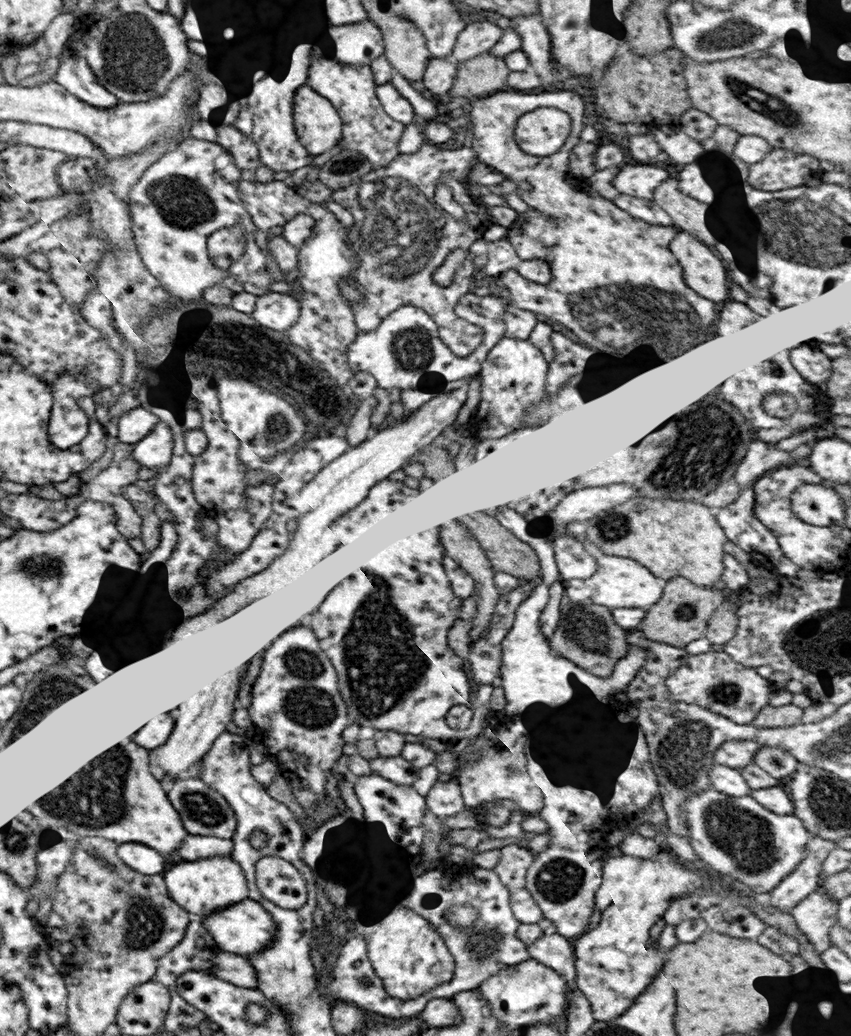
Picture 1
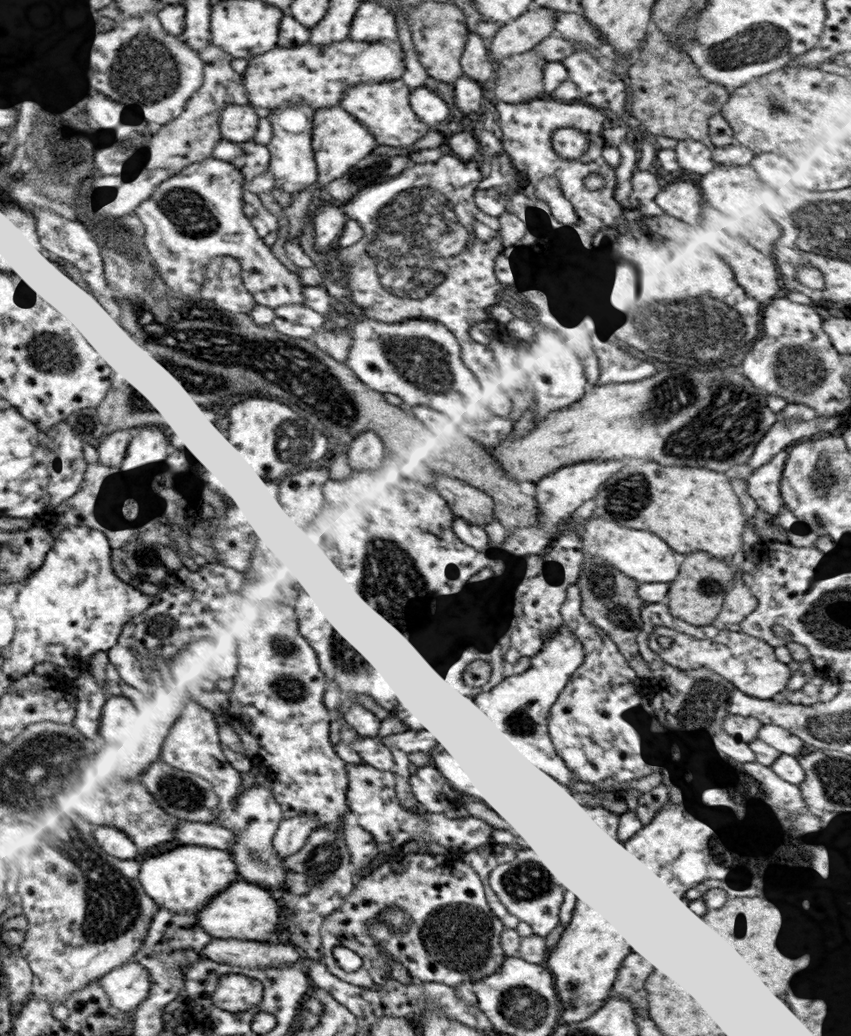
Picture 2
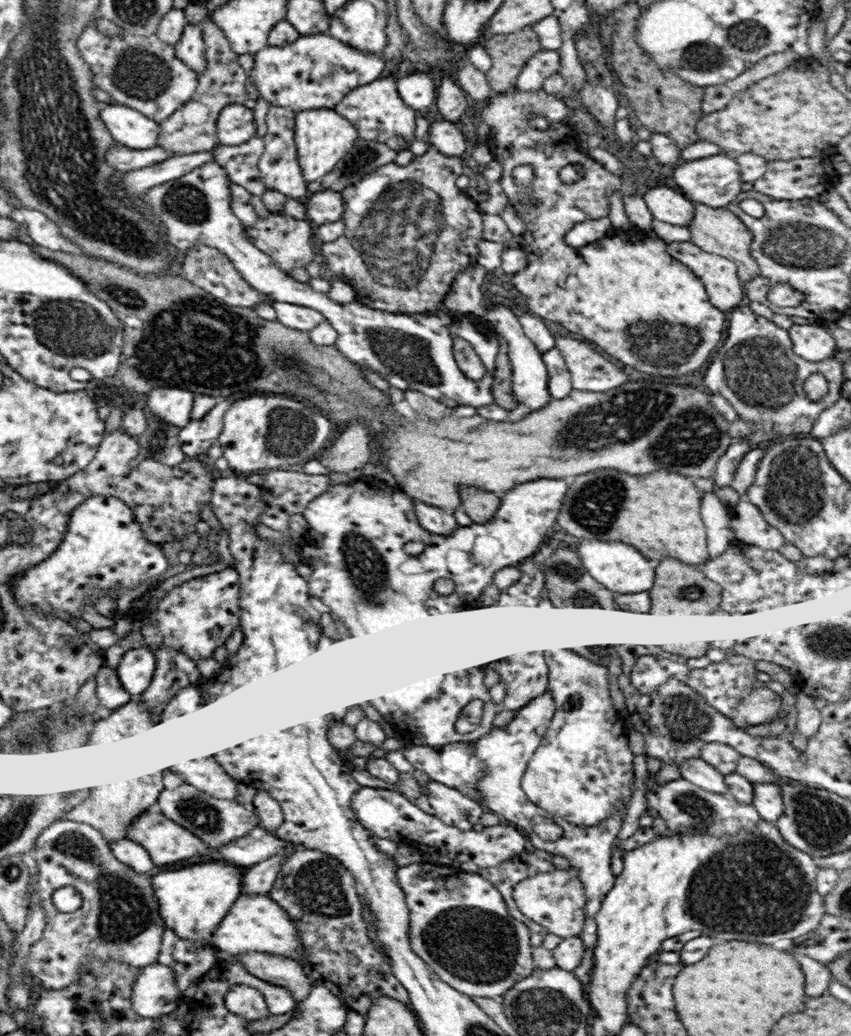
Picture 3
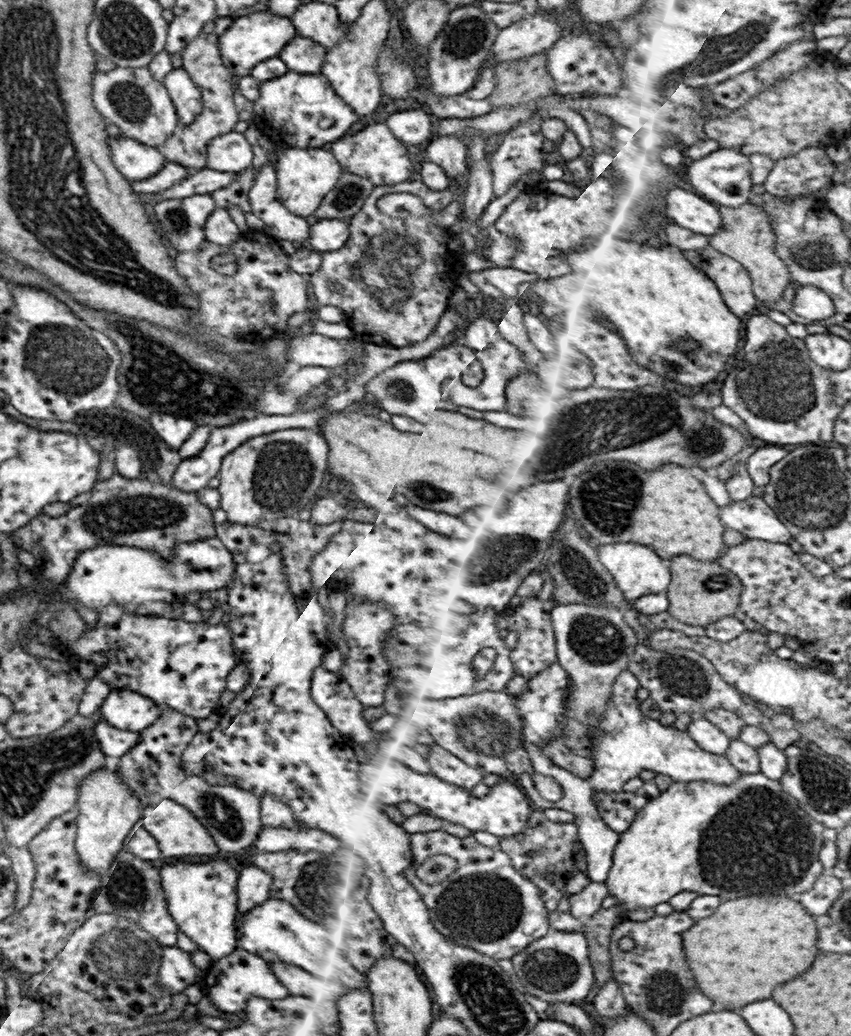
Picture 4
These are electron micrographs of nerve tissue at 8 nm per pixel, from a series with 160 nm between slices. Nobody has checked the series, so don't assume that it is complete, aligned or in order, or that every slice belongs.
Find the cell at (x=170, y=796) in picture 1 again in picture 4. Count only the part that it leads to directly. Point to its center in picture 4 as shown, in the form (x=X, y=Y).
(x=231, y=815)

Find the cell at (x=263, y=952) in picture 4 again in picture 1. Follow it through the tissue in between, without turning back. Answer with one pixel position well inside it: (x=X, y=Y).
(x=245, y=928)

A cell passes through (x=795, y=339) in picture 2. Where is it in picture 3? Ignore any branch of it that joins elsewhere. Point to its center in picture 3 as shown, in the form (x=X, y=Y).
(x=755, y=371)

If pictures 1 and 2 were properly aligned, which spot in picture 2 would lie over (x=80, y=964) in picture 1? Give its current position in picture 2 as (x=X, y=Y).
(x=49, y=947)

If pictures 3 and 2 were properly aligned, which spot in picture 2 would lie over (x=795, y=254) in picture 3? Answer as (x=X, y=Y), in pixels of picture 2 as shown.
(x=830, y=248)

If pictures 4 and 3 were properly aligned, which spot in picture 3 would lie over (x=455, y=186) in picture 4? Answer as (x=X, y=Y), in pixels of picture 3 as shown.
(x=461, y=145)

